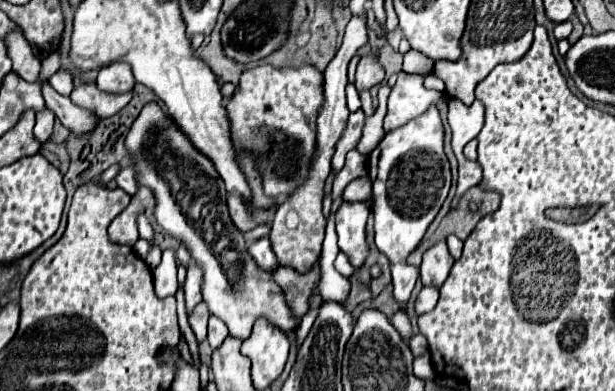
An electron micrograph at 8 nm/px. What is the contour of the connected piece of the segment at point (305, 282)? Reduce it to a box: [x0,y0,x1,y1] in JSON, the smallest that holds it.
[271,263,319,319]

